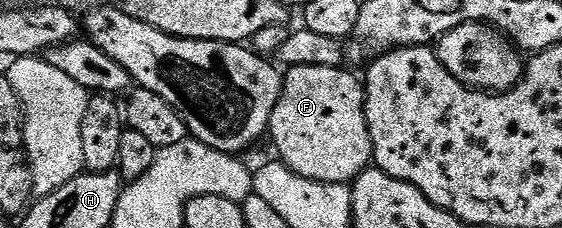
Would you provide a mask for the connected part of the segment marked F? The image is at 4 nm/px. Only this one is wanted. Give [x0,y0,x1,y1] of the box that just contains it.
[268,67,374,183]

